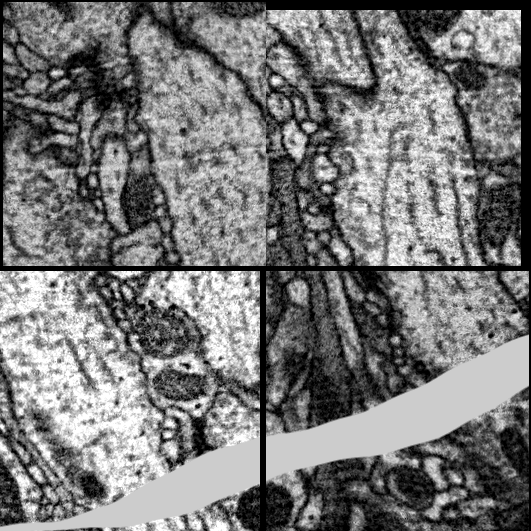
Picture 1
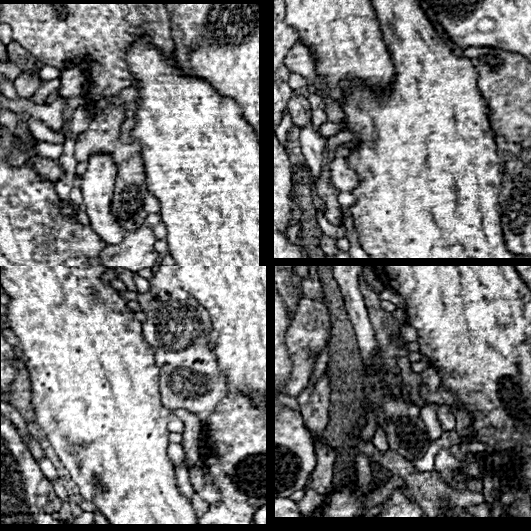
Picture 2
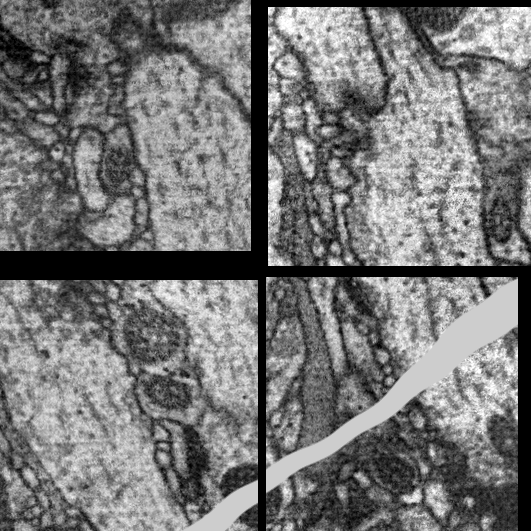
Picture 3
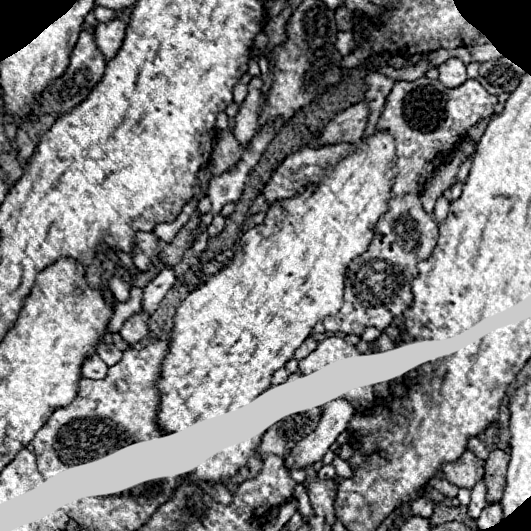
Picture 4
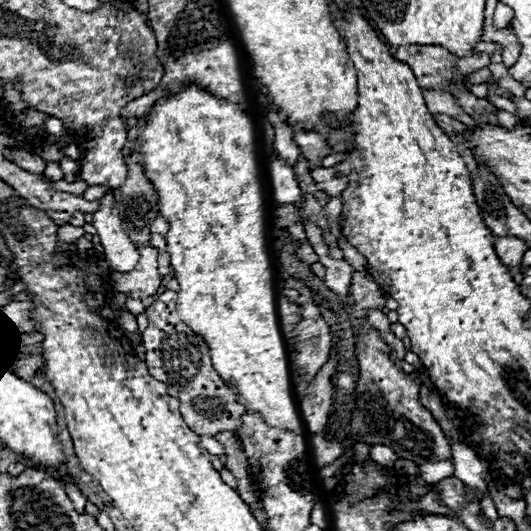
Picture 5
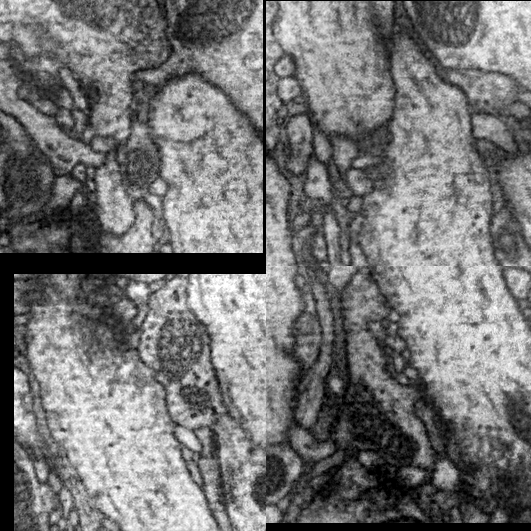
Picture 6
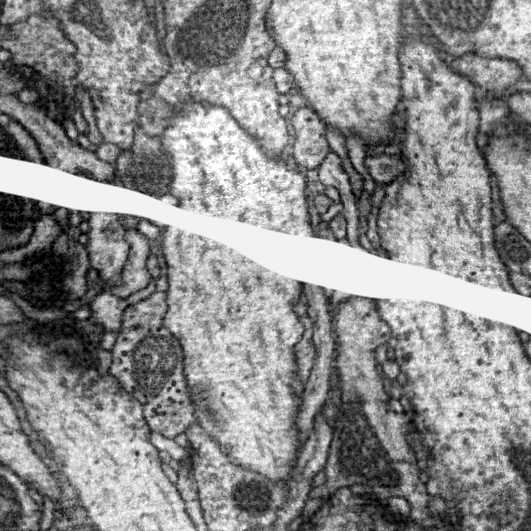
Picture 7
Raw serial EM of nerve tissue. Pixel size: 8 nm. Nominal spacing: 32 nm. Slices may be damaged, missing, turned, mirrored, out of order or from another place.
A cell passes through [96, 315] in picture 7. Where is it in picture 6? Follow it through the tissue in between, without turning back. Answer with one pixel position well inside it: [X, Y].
[137, 292]

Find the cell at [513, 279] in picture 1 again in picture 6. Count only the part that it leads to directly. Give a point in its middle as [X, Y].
[519, 282]

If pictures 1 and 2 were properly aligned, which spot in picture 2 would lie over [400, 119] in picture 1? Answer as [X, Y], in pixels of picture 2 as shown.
[419, 109]

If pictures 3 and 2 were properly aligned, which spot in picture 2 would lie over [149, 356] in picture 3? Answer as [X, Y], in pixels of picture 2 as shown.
[174, 347]

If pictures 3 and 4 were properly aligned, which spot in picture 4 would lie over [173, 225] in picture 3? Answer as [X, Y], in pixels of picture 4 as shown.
[294, 321]

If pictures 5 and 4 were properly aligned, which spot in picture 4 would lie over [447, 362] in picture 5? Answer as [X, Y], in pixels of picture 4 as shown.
[234, 30]

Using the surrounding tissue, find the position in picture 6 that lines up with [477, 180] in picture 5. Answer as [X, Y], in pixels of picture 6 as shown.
[497, 211]

